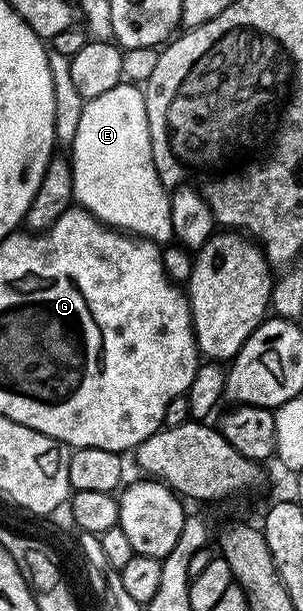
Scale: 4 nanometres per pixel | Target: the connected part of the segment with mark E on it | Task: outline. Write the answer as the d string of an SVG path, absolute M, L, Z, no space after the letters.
M121 81L114 85L114 89L102 93L102 97L89 99L83 106L76 119L76 132L72 135L72 155L70 154L75 202L101 223L107 223L115 230L151 239L157 245L167 244L172 239L170 198L154 169L143 90L135 83Z

